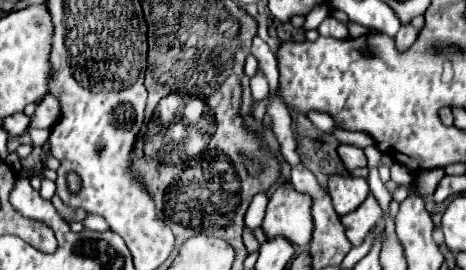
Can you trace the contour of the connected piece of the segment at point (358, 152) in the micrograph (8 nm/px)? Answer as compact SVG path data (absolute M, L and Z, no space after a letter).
M339 144L339 146L337 146L337 154L339 154L339 158L341 158L341 162L343 162L343 166L345 166L347 170L355 170L355 168L367 166L367 158L365 158L363 150L357 148L357 146Z

